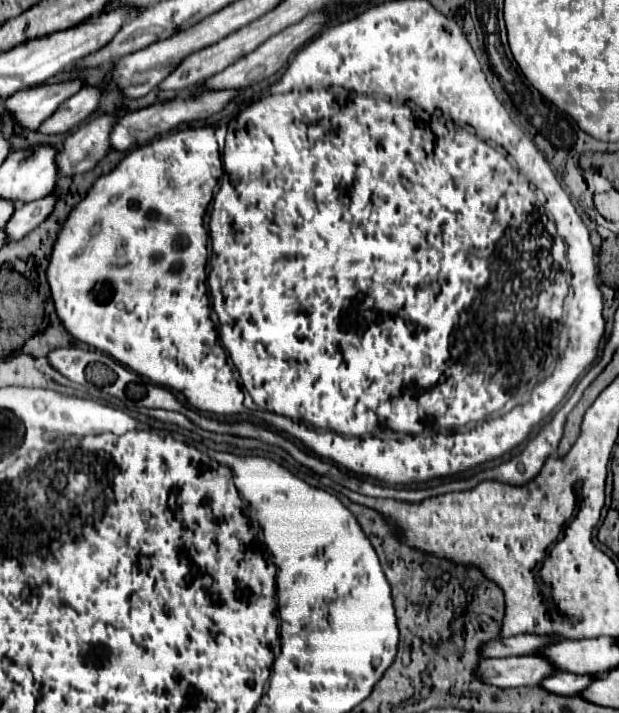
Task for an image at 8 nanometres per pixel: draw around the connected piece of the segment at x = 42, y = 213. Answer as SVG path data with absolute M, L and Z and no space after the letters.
M52 192L44 198L38 198L34 202L26 202L26 204L18 204L14 216L10 218L10 222L4 226L8 238L12 240L20 240L22 236L26 236L28 232L32 232L38 224L42 224L52 212L54 206L58 202L58 194Z

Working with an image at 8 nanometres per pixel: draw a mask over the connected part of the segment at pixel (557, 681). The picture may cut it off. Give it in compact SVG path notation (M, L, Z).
M558 670L558 672L554 672L554 676L550 676L542 682L542 688L550 690L554 694L562 694L562 696L576 696L576 694L582 694L582 690L586 686L590 686L590 682L594 682L594 678Z

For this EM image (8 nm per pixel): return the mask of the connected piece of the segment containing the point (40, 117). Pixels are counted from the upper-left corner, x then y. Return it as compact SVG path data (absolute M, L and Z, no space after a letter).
M82 78L62 80L56 84L40 84L26 90L18 90L6 100L6 108L16 116L22 128L36 130L58 106L74 96L84 86Z

